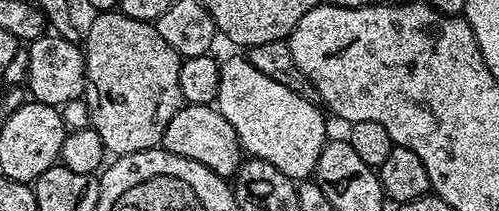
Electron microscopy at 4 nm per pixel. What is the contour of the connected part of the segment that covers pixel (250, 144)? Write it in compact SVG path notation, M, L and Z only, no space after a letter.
M244 55L222 59L220 66L215 107L227 122L231 122L242 149L250 157L271 162L271 166L294 182L310 179L327 139L326 113L316 103L313 105L310 97L295 94L287 90L287 86L275 82L275 78L259 74Z

